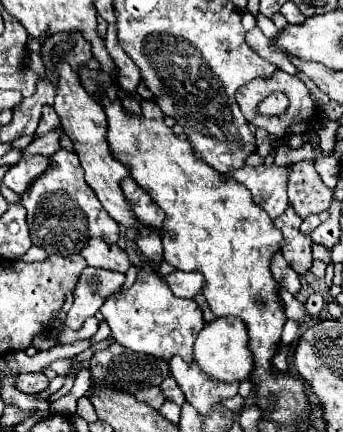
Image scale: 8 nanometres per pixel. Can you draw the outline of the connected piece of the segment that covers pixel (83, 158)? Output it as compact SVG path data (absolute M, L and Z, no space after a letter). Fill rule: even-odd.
M61 65L57 67L57 97L55 97L55 103L53 103L59 119L61 119L61 127L65 131L65 135L73 141L75 145L75 153L85 169L85 181L89 183L89 187L95 191L95 195L99 197L101 205L105 207L105 211L121 225L125 227L137 227L139 229L139 237L137 237L137 245L139 249L153 261L161 261L161 235L153 229L145 229L141 227L133 213L131 213L131 207L127 205L123 193L121 193L121 187L119 187L119 181L123 177L130 175L129 167L127 165L121 165L119 161L115 161L115 157L111 155L111 149L109 149L109 141L105 137L107 133L107 115L103 111L103 107L83 89L83 85L79 83L79 77L77 73L69 67L69 65Z

